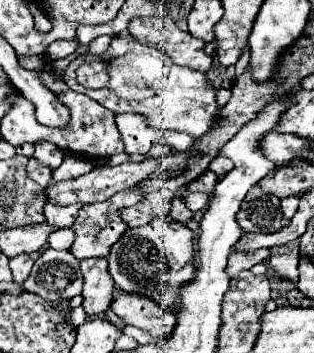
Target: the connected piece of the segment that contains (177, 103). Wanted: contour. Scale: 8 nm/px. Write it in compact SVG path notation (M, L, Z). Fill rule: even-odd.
M115 37L111 49L101 55L101 61L111 63L119 57L121 73L109 73L109 85L103 89L95 91L77 83L77 69L83 61L73 61L65 69L65 83L69 83L73 91L89 95L113 113L139 113L147 119L147 125L161 131L183 131L193 139L201 139L211 131L211 127L215 127L219 121L219 105L215 101L215 89L203 73L175 65L165 51L141 45L133 37Z

